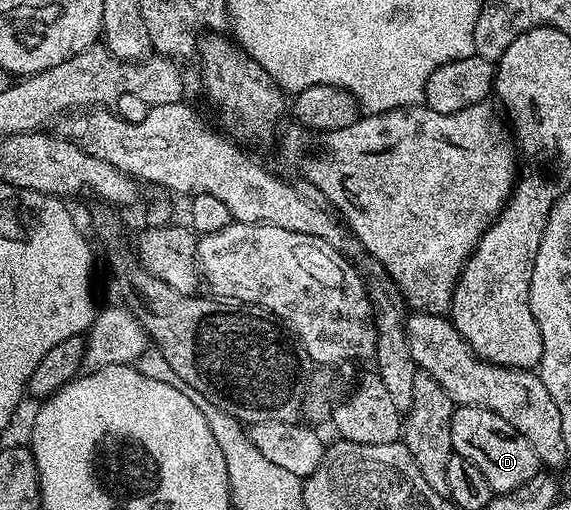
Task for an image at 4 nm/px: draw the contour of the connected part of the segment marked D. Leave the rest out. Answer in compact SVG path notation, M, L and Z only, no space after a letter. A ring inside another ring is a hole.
M475 405L457 406L451 416L451 441L453 452L475 464L484 473L495 494L525 490L539 476L540 462L536 451L532 451L532 443L528 443L528 439L524 439L512 423L504 423L500 415L487 409Z

